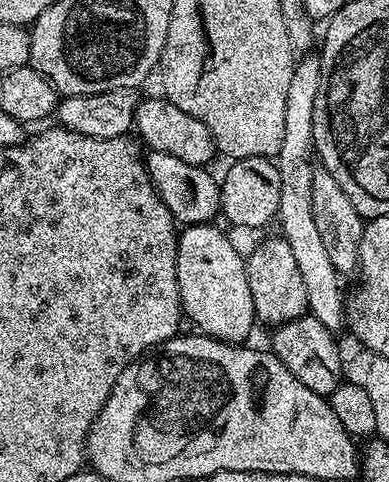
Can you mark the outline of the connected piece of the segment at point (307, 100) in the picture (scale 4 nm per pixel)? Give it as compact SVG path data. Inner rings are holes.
M303 55L296 60L293 80L289 83L289 99L285 107L285 139L281 139L281 151L277 155L279 174L281 175L281 203L279 204L279 216L277 225L280 225L281 236L289 243L293 251L297 267L301 271L301 280L305 283L305 295L310 316L317 318L325 327L332 331L339 331L343 325L343 305L345 309L345 297L343 301L343 289L339 286L341 274L329 263L329 255L325 251L325 242L321 240L321 234L317 231L317 223L313 220L313 175L315 169L310 165L313 161L313 107L317 99L317 91L321 87L321 63L315 55Z

